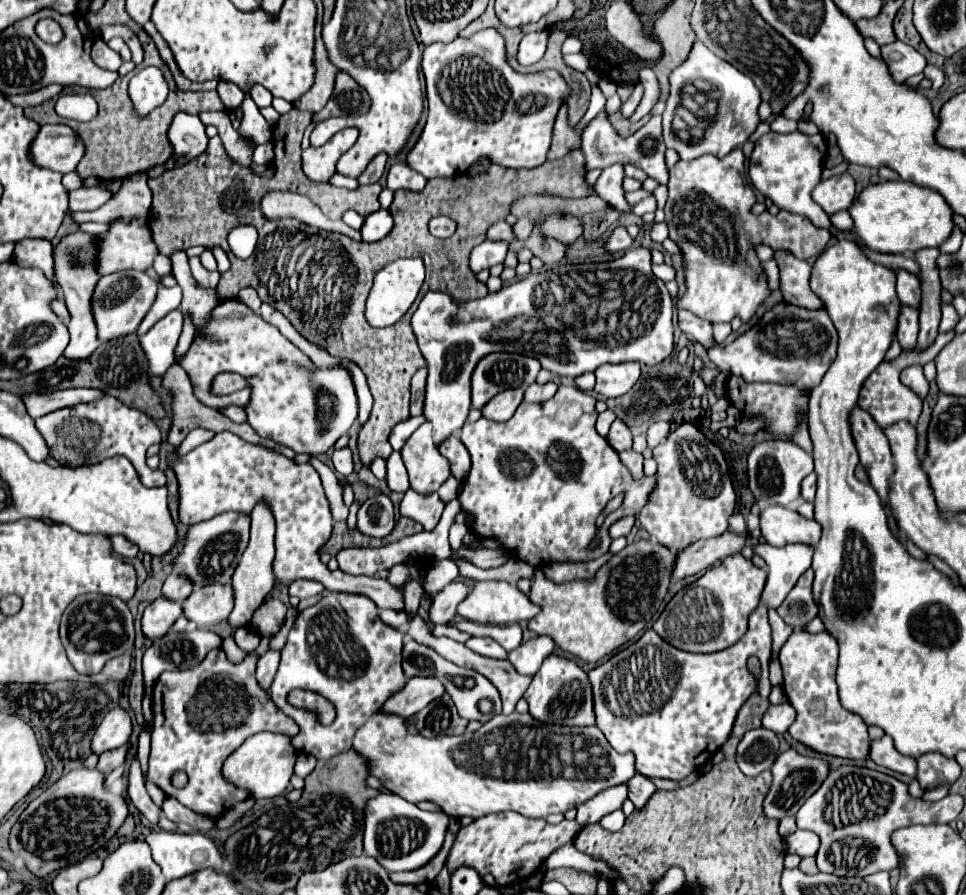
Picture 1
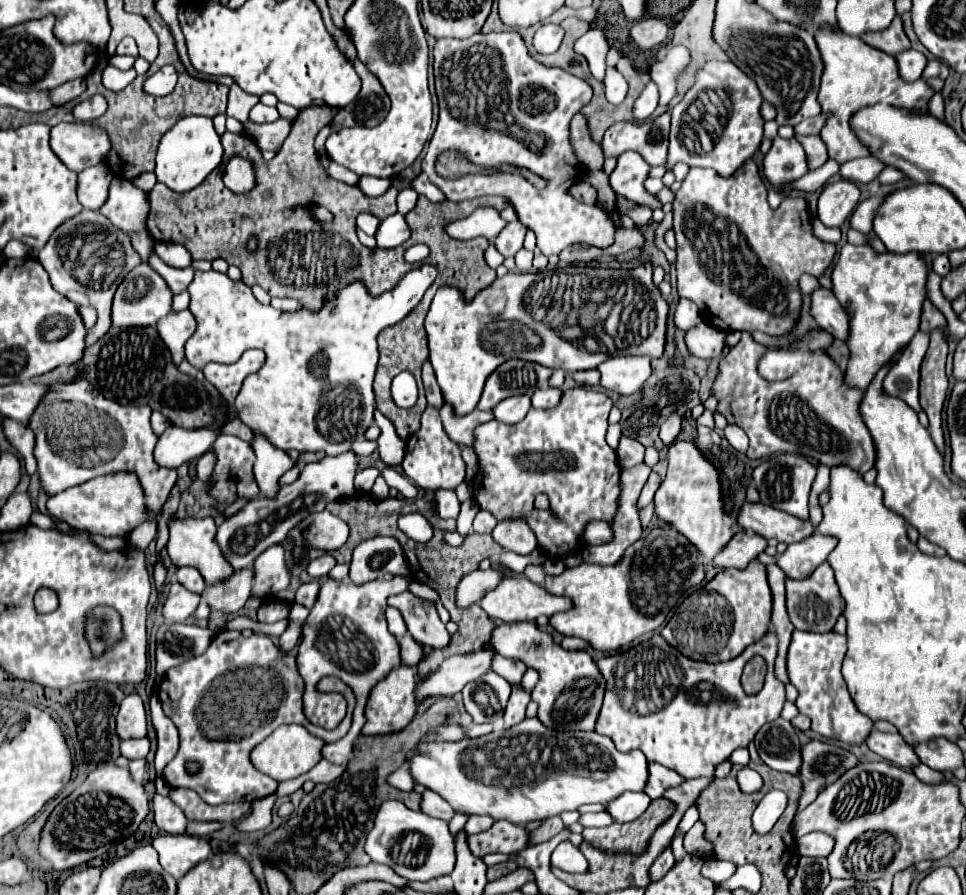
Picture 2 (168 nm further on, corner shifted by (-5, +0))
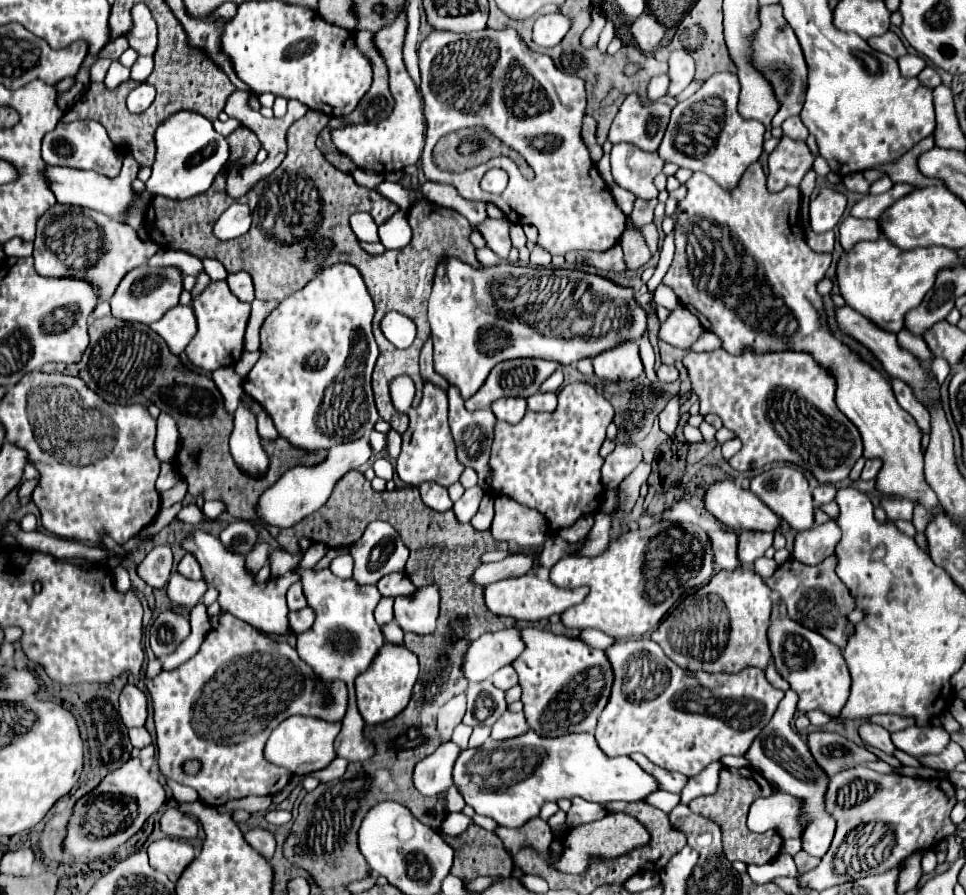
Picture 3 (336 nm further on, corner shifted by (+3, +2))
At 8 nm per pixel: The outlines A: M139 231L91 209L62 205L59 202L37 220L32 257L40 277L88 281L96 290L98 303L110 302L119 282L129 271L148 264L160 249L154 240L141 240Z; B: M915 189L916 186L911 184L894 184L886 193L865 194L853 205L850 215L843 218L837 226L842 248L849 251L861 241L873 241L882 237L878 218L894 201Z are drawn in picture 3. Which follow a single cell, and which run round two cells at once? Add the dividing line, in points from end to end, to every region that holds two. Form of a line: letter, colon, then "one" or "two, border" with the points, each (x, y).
A: one
B: two, border (849, 215), (857, 218), (877, 220)

